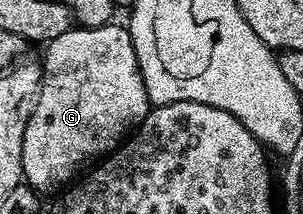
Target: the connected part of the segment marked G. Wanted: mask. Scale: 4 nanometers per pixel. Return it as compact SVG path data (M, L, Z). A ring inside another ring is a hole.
M118 24L91 29L72 27L60 35L60 39L52 39L45 46L46 58L40 61L42 86L36 107L28 119L22 144L22 175L25 184L39 194L45 195L53 189L61 190L69 186L79 176L78 168L85 161L93 162L117 149L127 134L141 125L152 108L144 79L140 75L129 28L125 24Z

